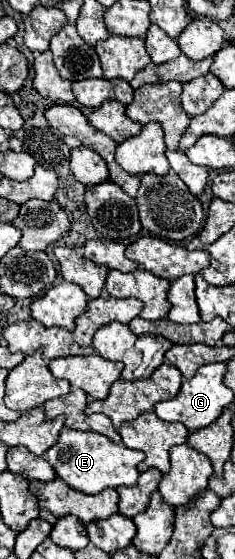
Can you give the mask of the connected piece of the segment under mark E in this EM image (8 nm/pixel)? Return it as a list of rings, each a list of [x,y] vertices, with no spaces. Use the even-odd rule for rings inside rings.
[[[63,428],[59,442],[51,446],[43,458],[55,468],[57,476],[69,482],[75,490],[81,490],[85,494],[97,494],[105,488],[117,488],[117,486],[133,486],[139,478],[137,464],[145,458],[139,450],[131,450],[123,444],[115,444],[103,434],[97,432],[79,432],[71,428]]]

